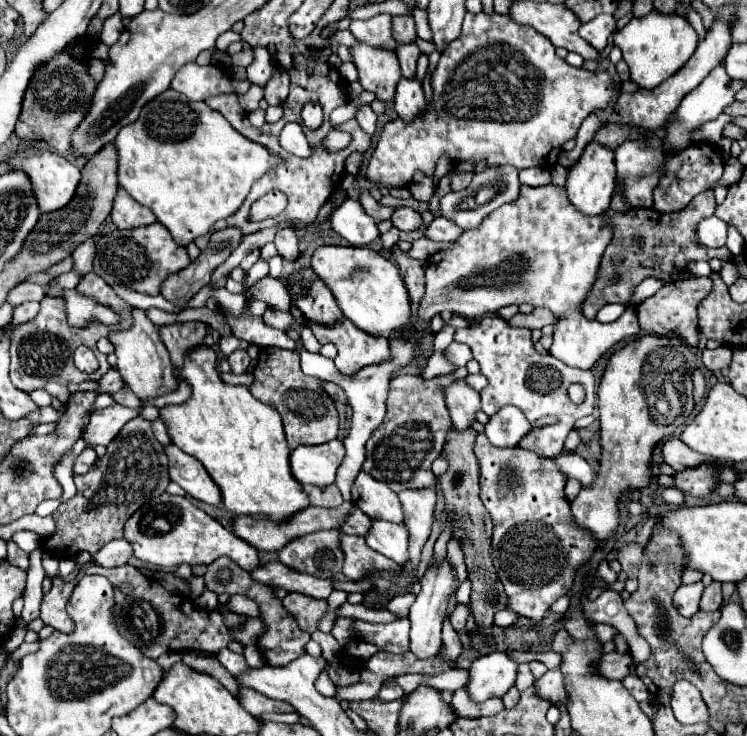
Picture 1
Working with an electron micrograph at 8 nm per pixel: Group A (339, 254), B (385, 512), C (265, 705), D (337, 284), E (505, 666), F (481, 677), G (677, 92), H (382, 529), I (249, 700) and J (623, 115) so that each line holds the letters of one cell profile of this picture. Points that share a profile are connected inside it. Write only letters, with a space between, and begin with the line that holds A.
A D
B
C I
E F
G J
H

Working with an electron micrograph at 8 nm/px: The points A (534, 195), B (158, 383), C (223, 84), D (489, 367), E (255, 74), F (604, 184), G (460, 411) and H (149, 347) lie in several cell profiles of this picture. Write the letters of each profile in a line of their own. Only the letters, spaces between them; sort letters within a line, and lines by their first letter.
A
B H
C
D
E
F
G

